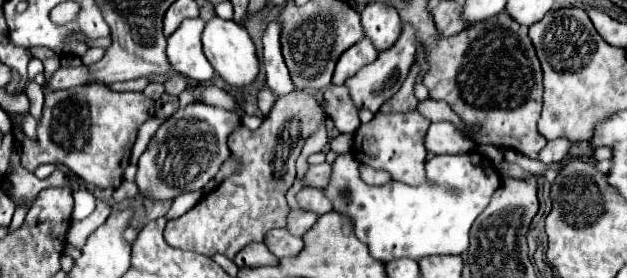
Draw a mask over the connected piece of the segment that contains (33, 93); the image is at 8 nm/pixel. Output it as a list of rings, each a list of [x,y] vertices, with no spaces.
[[[29,81],[27,87],[25,87],[25,93],[27,93],[27,97],[31,99],[31,109],[29,109],[29,113],[31,113],[35,119],[39,119],[39,117],[41,117],[41,109],[43,109],[44,105],[44,93],[43,89],[41,89],[41,85],[37,85],[35,81]]]

